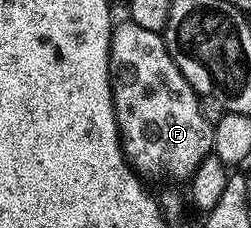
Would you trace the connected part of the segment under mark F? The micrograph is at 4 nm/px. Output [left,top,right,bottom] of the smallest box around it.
[110,20,212,180]

